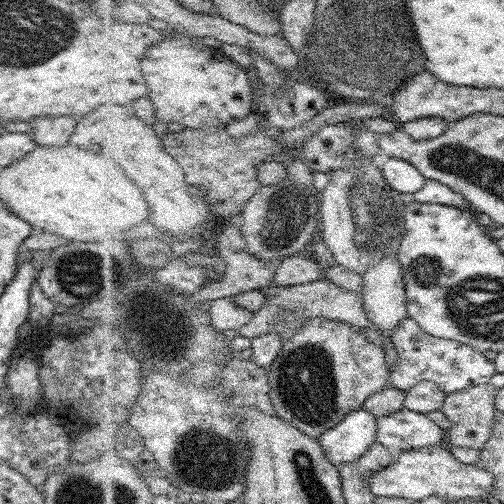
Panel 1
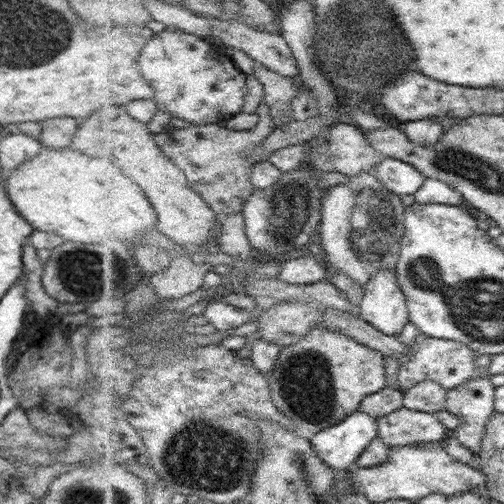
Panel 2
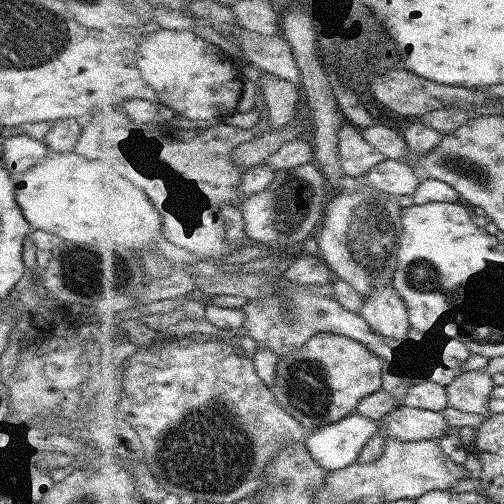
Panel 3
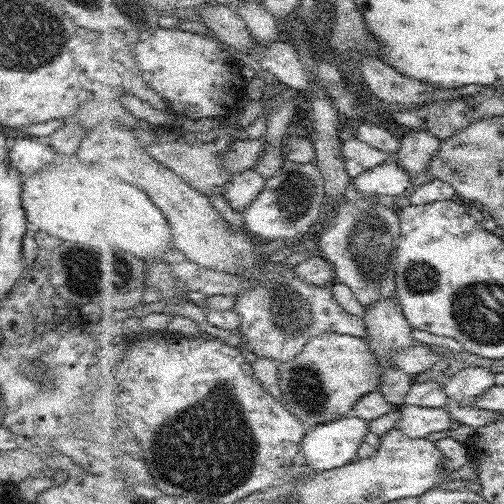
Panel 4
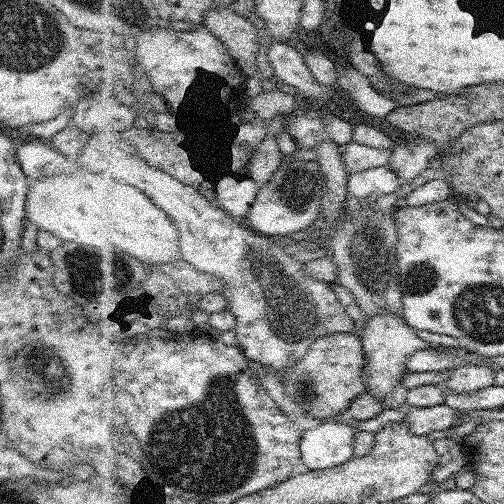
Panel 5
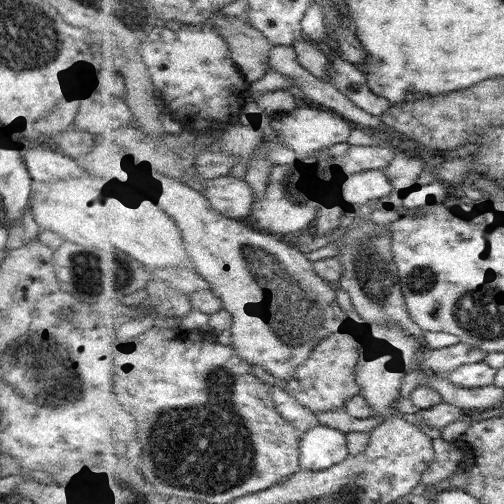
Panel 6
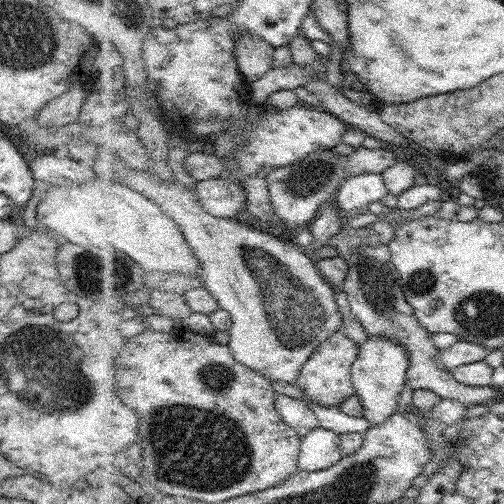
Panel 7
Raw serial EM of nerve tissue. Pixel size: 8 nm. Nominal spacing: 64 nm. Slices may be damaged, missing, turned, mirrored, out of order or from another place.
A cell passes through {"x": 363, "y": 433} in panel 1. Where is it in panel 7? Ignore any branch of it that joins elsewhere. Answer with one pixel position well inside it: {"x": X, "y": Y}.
{"x": 322, "y": 449}

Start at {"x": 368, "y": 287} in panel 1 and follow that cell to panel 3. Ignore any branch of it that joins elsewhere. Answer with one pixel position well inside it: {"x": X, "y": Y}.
{"x": 389, "y": 315}

